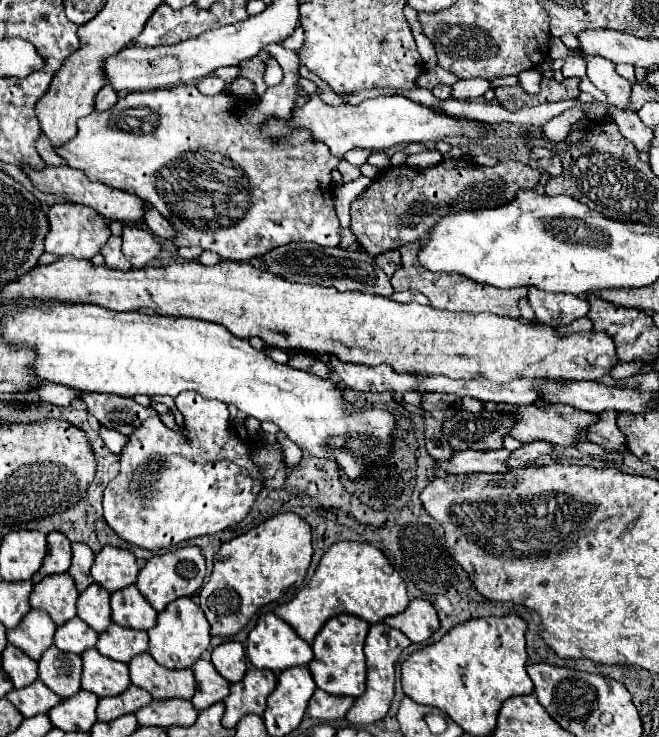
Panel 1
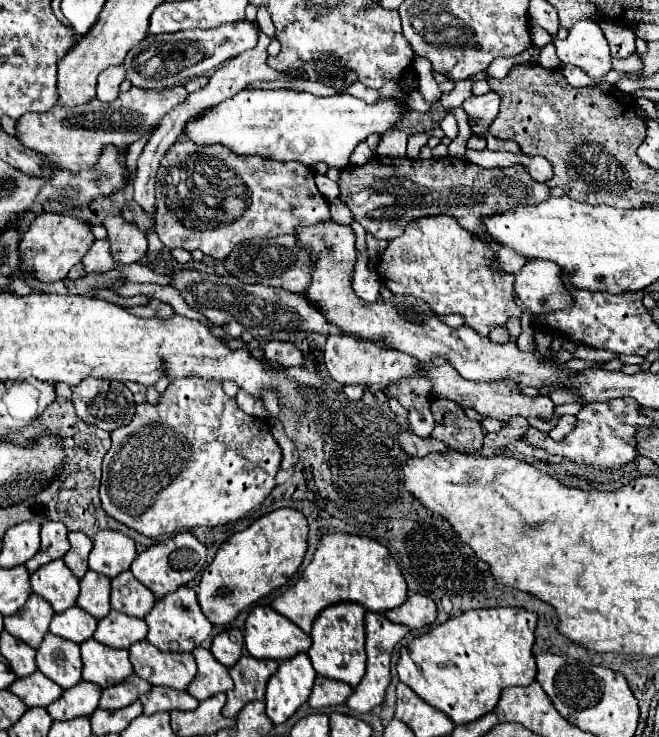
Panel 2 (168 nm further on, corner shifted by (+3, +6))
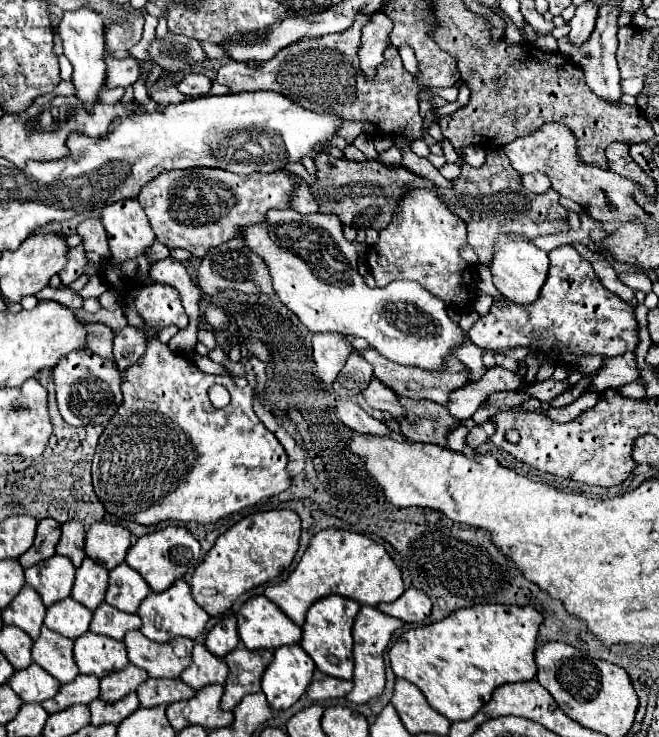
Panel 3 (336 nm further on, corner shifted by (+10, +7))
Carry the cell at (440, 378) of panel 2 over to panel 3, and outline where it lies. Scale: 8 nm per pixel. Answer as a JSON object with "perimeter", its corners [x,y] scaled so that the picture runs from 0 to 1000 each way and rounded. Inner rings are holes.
{"perimeter":[[[558,472],[552,478],[552,486],[564,494],[568,499],[568,510],[574,516],[580,516],[583,521],[589,521],[592,526],[598,526],[598,532],[604,532],[604,537],[616,537],[616,540],[628,540],[628,543],[656,543],[665,545],[671,551],[680,548],[686,529],[704,526],[713,516],[713,502],[707,502],[707,497],[689,486],[683,488],[683,499],[677,499],[677,505],[646,505],[643,499],[628,499],[628,497],[610,497],[610,494],[598,494],[595,488],[586,488],[577,478],[568,478],[568,472]]]}

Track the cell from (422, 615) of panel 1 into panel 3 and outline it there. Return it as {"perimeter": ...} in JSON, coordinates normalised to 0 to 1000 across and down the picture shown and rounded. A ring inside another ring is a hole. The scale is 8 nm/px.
{"perimeter":[[[619,798],[604,814],[574,822],[577,830],[607,839],[616,847],[643,844],[653,836],[653,825],[656,825],[653,811],[640,801],[631,801],[631,798]]]}

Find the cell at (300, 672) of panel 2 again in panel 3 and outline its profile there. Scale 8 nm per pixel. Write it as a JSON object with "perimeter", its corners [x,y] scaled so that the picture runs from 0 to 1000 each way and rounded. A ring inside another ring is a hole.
{"perimeter":[[[428,877],[416,885],[416,896],[398,917],[398,939],[413,963],[440,961],[473,923],[476,898],[452,877]]]}

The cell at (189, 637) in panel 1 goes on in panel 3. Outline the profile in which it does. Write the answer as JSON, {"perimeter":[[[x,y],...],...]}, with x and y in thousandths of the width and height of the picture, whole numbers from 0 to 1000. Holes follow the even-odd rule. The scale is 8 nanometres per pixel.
{"perimeter":[[[267,787],[255,801],[243,806],[234,806],[234,803],[225,806],[225,811],[209,825],[209,836],[215,839],[212,858],[222,866],[243,871],[243,874],[270,863],[294,868],[310,855],[313,844],[319,841],[319,836],[307,825],[300,825],[300,820],[294,820],[294,811],[288,809],[288,795],[279,787]]]}

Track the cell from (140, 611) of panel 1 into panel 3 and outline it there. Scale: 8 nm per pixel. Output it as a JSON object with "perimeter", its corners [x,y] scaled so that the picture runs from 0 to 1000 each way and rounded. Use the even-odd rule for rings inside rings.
{"perimeter":[[[182,765],[167,776],[167,795],[161,801],[161,817],[167,822],[203,833],[225,806],[228,795],[206,773],[194,771],[194,765]]]}

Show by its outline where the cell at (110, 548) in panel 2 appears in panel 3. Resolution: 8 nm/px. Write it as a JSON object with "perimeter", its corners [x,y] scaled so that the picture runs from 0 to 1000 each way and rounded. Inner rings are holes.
{"perimeter":[[[146,708],[131,722],[131,754],[146,760],[161,773],[170,773],[188,763],[197,744],[197,722],[179,711]]]}

